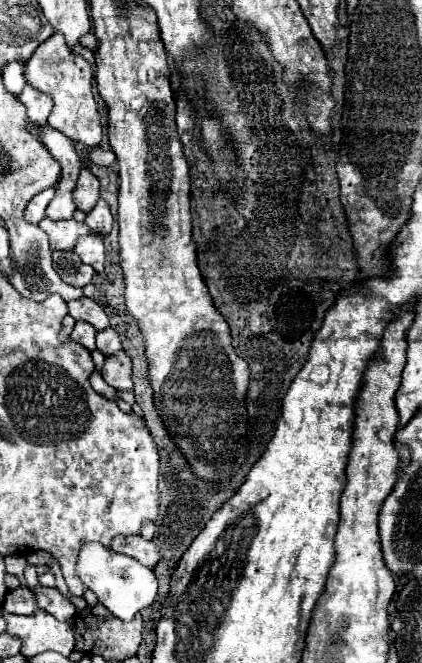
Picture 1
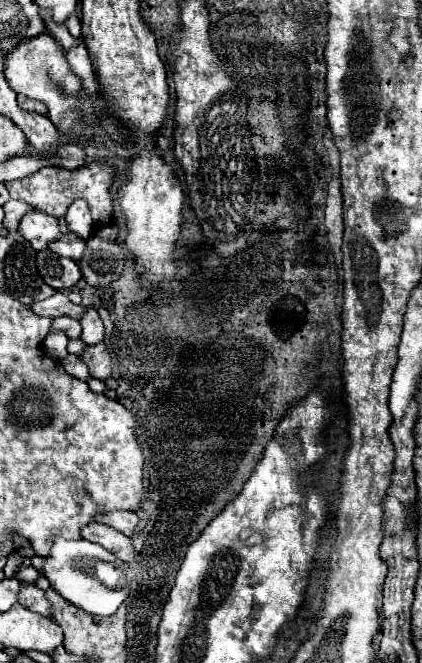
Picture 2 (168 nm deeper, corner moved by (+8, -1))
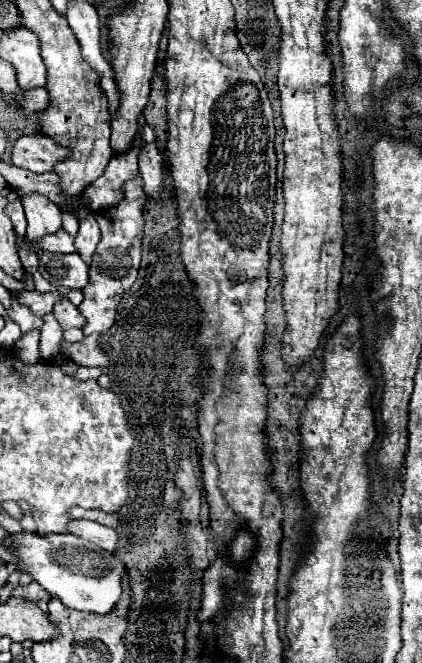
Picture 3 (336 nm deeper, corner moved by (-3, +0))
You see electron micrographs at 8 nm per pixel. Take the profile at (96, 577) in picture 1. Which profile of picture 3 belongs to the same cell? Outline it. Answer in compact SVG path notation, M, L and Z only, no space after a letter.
M21 530L19 534L9 534L3 544L15 556L15 568L27 572L49 596L59 598L73 610L109 614L121 598L121 578L125 574L125 566L83 538L73 534L39 536L37 532Z

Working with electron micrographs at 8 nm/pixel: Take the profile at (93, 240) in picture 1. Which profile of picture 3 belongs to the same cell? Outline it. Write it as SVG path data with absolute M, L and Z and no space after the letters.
M63 228L59 230L59 234L47 234L47 238L39 238L39 242L33 242L33 248L47 250L47 252L53 252L53 254L71 254L71 252L75 252L73 236L69 236Z

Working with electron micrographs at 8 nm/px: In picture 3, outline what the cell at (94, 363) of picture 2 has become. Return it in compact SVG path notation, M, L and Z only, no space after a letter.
M91 334L91 336L85 336L81 342L73 342L73 344L61 340L59 352L65 354L69 360L73 360L79 366L105 368L107 366L107 356L101 350L97 338L99 338L99 334Z

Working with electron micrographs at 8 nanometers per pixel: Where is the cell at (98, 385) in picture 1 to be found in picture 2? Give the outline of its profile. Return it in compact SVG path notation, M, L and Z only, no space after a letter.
M68 355L68 357L62 361L62 365L64 365L64 369L66 369L70 375L74 375L74 377L86 381L86 383L90 381L88 365L84 365L84 361L82 361L78 355Z

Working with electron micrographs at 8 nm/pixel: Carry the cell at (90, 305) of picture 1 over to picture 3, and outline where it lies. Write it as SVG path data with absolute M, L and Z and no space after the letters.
M23 290L23 292L11 292L19 298L19 302L23 302L23 306L27 306L35 316L43 316L47 312L53 310L53 304L61 298L61 294L55 290L55 292L49 292L49 294L41 294L41 292L35 292L35 290Z

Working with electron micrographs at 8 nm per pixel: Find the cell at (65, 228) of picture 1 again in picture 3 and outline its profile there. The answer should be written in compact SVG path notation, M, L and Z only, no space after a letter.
M29 194L27 198L21 198L21 202L29 222L27 238L31 242L47 234L55 234L61 228L61 208L49 198L43 198L41 194Z

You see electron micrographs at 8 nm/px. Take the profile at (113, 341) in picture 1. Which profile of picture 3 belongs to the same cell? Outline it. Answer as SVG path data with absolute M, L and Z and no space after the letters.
M139 176L131 178L131 182L127 182L127 186L123 186L123 202L119 202L119 206L111 206L111 210L103 210L99 214L91 214L95 216L95 220L101 226L101 242L95 250L93 256L93 264L89 268L89 284L81 290L83 292L83 302L79 304L79 312L85 316L85 326L81 328L85 336L89 334L103 334L107 332L113 322L115 322L115 312L117 312L117 304L123 296L123 292L135 282L137 272L139 272L139 262L141 262L141 238L143 238L143 208L145 208L145 192L143 192L143 182Z

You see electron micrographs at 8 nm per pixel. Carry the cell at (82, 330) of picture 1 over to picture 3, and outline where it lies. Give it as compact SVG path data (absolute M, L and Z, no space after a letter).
M63 296L63 302L55 304L53 314L59 320L61 328L81 328L85 324L85 318L77 310L77 306L73 306L65 296Z

